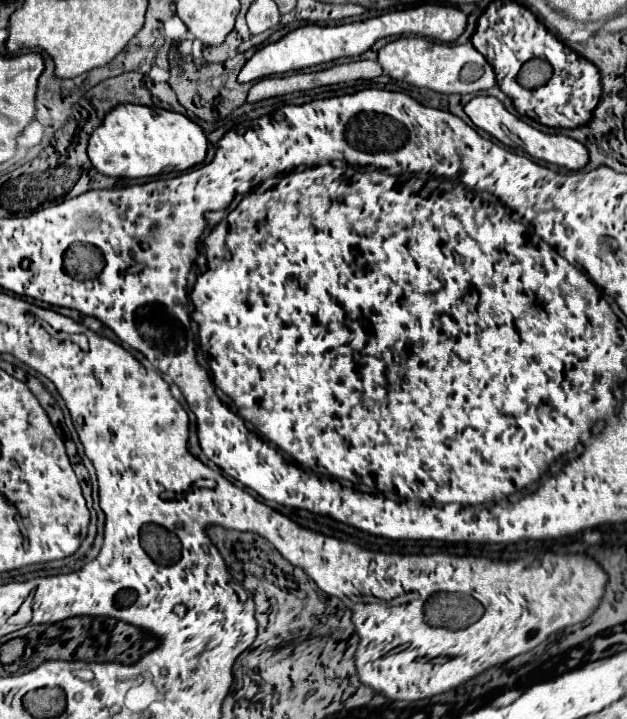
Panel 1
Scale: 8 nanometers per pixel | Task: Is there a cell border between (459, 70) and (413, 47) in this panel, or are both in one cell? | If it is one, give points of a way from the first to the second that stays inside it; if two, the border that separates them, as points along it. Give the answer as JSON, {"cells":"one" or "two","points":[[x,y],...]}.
{"cells":"one","points":[[432,66]]}

